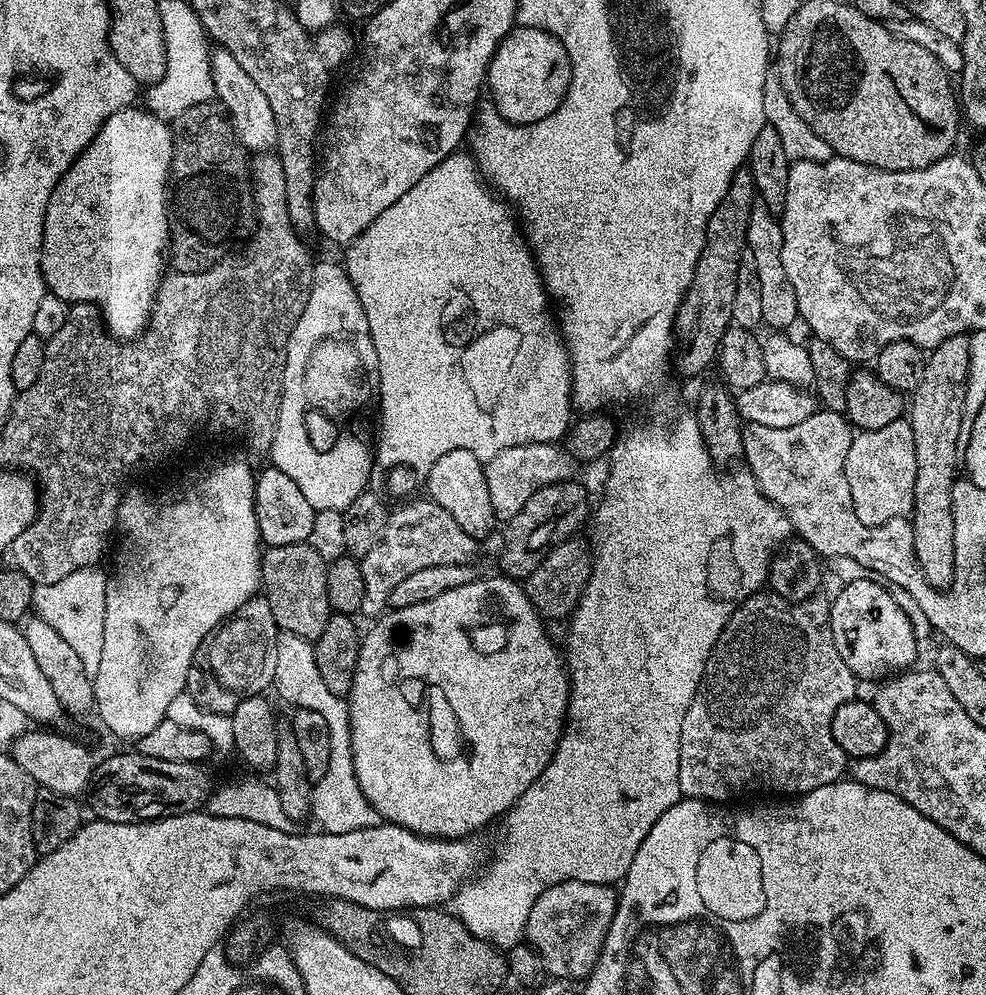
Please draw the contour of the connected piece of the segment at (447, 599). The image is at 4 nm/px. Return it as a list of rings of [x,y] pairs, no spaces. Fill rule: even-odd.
[[[495,574],[489,580],[472,580],[469,579],[462,586],[446,590],[446,594],[442,594],[438,598],[430,598],[418,602],[414,606],[406,606],[389,611],[387,614],[381,615],[375,621],[376,624],[369,632],[363,633],[360,642],[360,653],[358,654],[358,662],[354,670],[354,678],[352,679],[352,689],[347,694],[346,703],[348,705],[348,725],[350,726],[350,734],[352,735],[352,753],[354,754],[354,774],[358,778],[358,786],[362,790],[362,794],[372,803],[372,809],[375,810],[377,817],[383,818],[389,824],[397,824],[406,830],[416,832],[420,836],[430,836],[438,840],[459,840],[461,838],[471,837],[471,832],[476,832],[479,828],[484,828],[492,819],[503,817],[518,802],[518,798],[522,798],[522,794],[526,794],[526,790],[530,790],[530,786],[538,778],[538,774],[542,774],[542,770],[548,765],[548,760],[552,757],[552,751],[556,749],[556,744],[560,741],[560,734],[564,730],[564,721],[568,710],[568,673],[566,671],[565,661],[562,659],[561,653],[554,645],[548,641],[548,636],[544,633],[546,627],[545,621],[536,613],[536,607],[528,600],[523,587],[517,581],[503,575]]]

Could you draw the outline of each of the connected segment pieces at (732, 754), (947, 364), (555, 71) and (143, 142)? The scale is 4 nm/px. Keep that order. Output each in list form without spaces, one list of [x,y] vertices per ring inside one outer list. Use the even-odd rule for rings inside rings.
[[[761,590],[756,592],[748,600],[736,607],[735,614],[728,619],[728,625],[722,630],[722,634],[718,638],[718,642],[714,646],[714,650],[710,654],[710,658],[706,662],[704,667],[704,676],[700,679],[700,688],[696,692],[696,697],[693,698],[691,706],[686,710],[686,718],[682,722],[682,742],[680,743],[680,757],[678,758],[678,782],[680,783],[680,795],[681,797],[690,800],[702,800],[705,802],[732,802],[735,796],[744,796],[747,792],[773,792],[773,797],[784,798],[788,792],[788,788],[784,784],[792,784],[795,780],[804,780],[807,776],[820,776],[823,772],[828,772],[831,768],[844,768],[847,769],[850,764],[850,758],[842,750],[842,746],[838,746],[834,742],[834,734],[832,733],[832,719],[834,718],[834,710],[838,710],[838,706],[842,706],[846,702],[856,699],[856,682],[858,677],[850,670],[850,666],[846,666],[846,662],[842,658],[842,654],[838,654],[838,646],[834,646],[834,638],[832,637],[832,621],[830,619],[830,604],[826,599],[823,600],[823,595],[817,594],[812,596],[808,600],[802,601],[800,604],[791,604],[789,600],[783,600],[780,596],[777,596],[775,592],[771,590]],[[760,756],[772,756],[772,760],[768,760],[764,764],[764,776],[760,773]]]
[[[961,334],[946,338],[937,348],[931,349],[924,361],[924,377],[918,382],[915,392],[910,396],[910,407],[906,419],[912,425],[914,434],[914,458],[916,459],[916,477],[914,478],[914,498],[910,523],[914,534],[914,550],[920,569],[935,587],[944,590],[952,582],[952,559],[954,558],[954,518],[952,517],[952,482],[957,479],[958,466],[954,458],[958,455],[958,430],[962,430],[962,402],[966,394],[968,381],[968,363],[970,362],[969,337]]]
[[[513,27],[488,63],[487,91],[492,91],[494,111],[509,124],[533,124],[558,110],[572,77],[568,55],[556,38],[537,28]]]
[[[129,106],[121,110],[121,112],[115,112],[113,116],[100,128],[100,132],[96,135],[94,139],[88,143],[87,148],[85,148],[84,153],[80,155],[78,159],[75,160],[72,165],[66,170],[66,174],[60,177],[59,182],[54,186],[54,190],[50,194],[48,199],[48,209],[44,215],[44,241],[40,243],[40,274],[44,277],[44,282],[47,291],[53,292],[58,298],[68,301],[69,305],[73,304],[86,304],[89,306],[95,306],[97,304],[100,307],[100,312],[104,315],[104,320],[108,325],[106,325],[107,331],[111,333],[115,339],[121,342],[131,342],[141,335],[145,331],[146,325],[148,323],[148,317],[152,314],[152,301],[156,297],[156,290],[160,286],[162,279],[162,271],[160,272],[160,252],[162,256],[162,249],[165,247],[168,238],[168,218],[170,215],[169,205],[166,203],[166,193],[169,191],[170,184],[170,173],[172,170],[172,130],[171,127],[165,121],[158,119],[157,116],[152,115],[151,112],[145,110],[143,107],[136,108],[137,106]]]

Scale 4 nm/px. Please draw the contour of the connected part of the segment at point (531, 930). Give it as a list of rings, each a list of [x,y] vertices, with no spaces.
[[[577,880],[558,882],[542,894],[538,894],[534,906],[530,906],[530,918],[526,920],[524,934],[527,943],[540,957],[541,965],[546,969],[547,975],[548,972],[552,975],[549,977],[580,975],[583,977],[586,970],[590,970],[596,965],[596,960],[600,957],[600,951],[604,945],[604,939],[610,930],[610,922],[616,913],[617,899],[618,892],[615,887],[606,884],[578,882]]]

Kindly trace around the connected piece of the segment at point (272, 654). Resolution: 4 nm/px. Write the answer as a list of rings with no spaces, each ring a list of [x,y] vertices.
[[[253,598],[235,616],[200,641],[194,661],[195,671],[205,672],[222,691],[235,698],[238,686],[254,686],[252,674],[274,674],[278,662],[277,631],[267,599]]]

